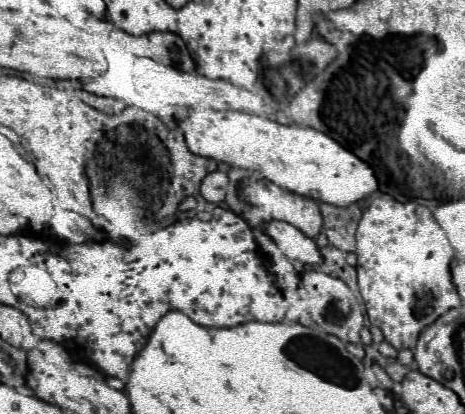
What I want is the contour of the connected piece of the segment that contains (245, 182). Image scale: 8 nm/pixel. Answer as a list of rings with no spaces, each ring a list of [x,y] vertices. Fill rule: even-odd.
[[[232,169],[228,173],[228,177],[230,177],[228,207],[234,213],[238,213],[240,217],[244,217],[252,227],[258,227],[270,219],[278,219],[278,221],[288,221],[288,223],[296,225],[296,229],[300,229],[302,233],[308,233],[308,237],[312,237],[312,239],[316,239],[322,233],[324,221],[322,221],[322,213],[320,213],[320,201],[312,201],[312,197],[300,197],[298,193],[292,193],[288,189],[280,189],[272,181],[266,181],[266,201],[262,199],[262,205],[254,205],[254,203],[250,203],[244,189],[248,189],[252,179],[258,179],[258,177],[250,175],[250,171],[244,171],[244,169]]]

